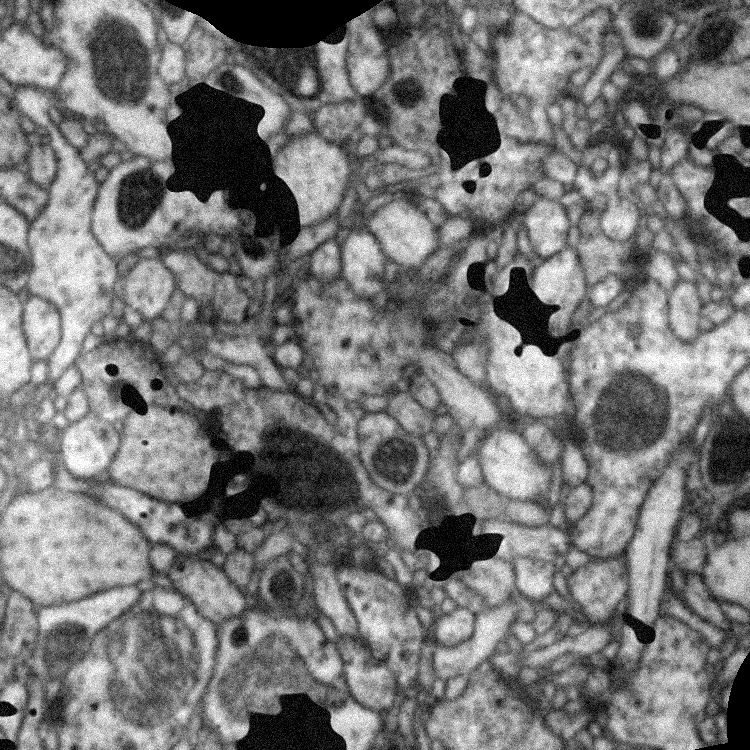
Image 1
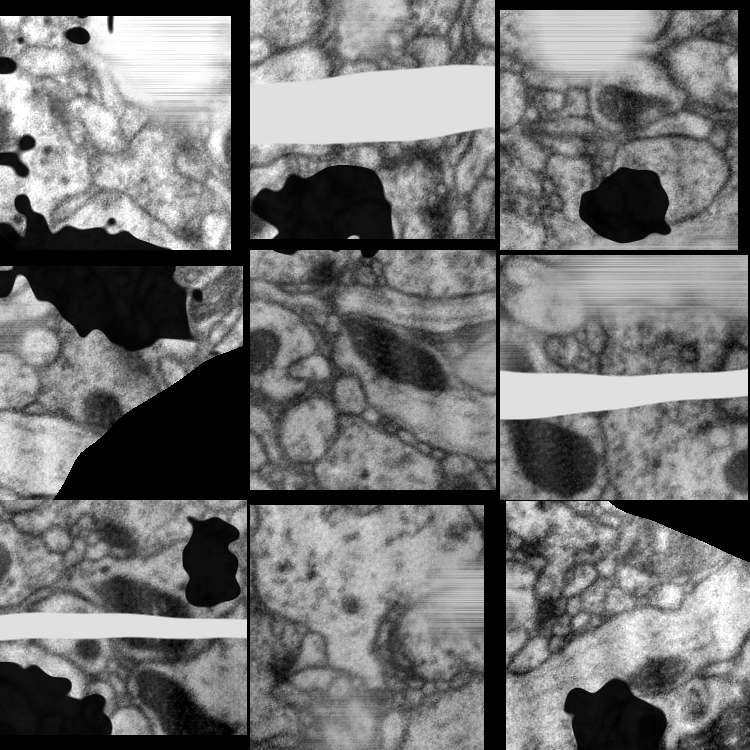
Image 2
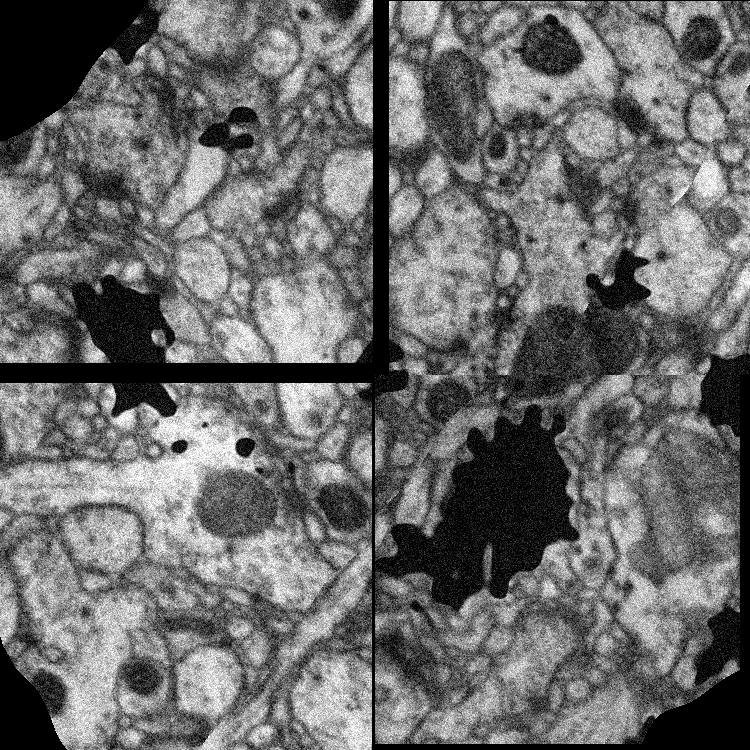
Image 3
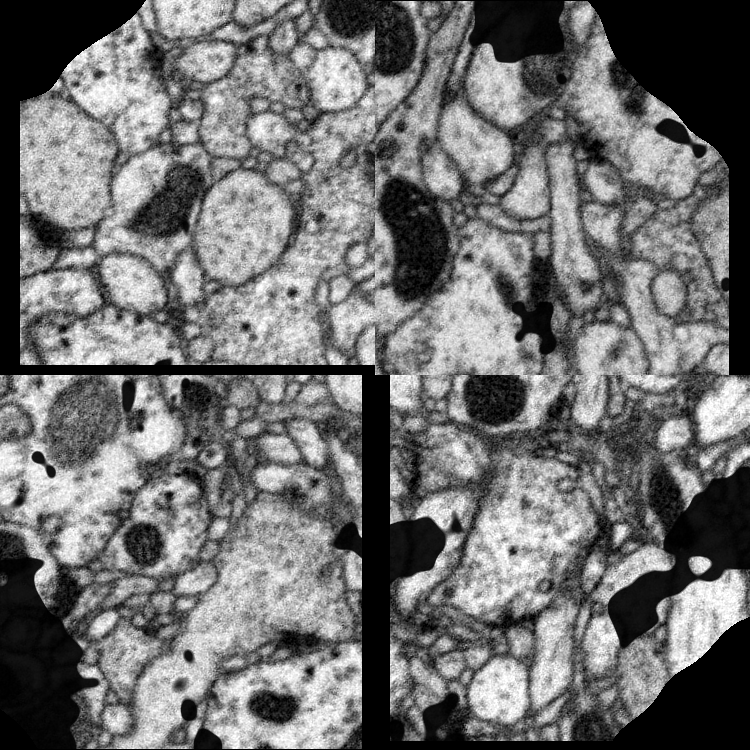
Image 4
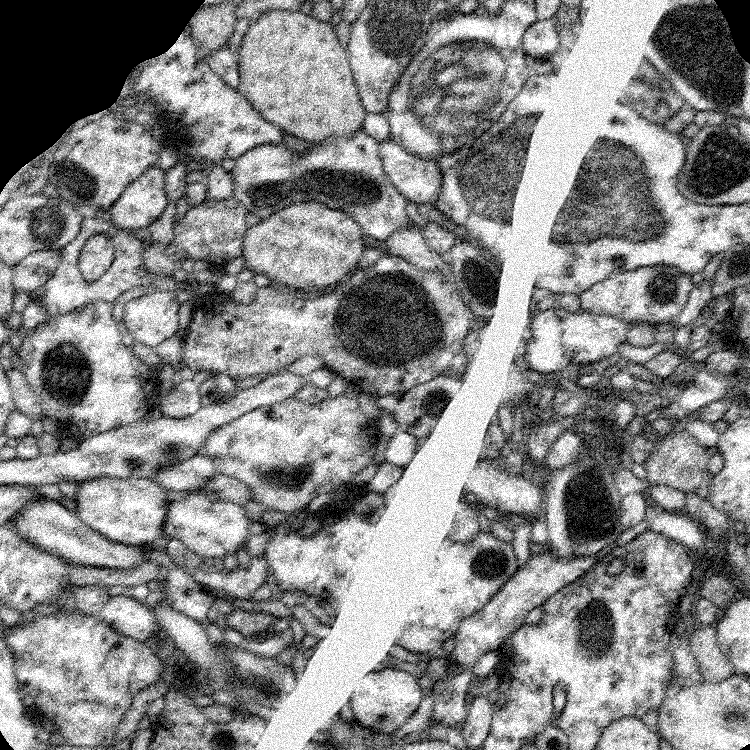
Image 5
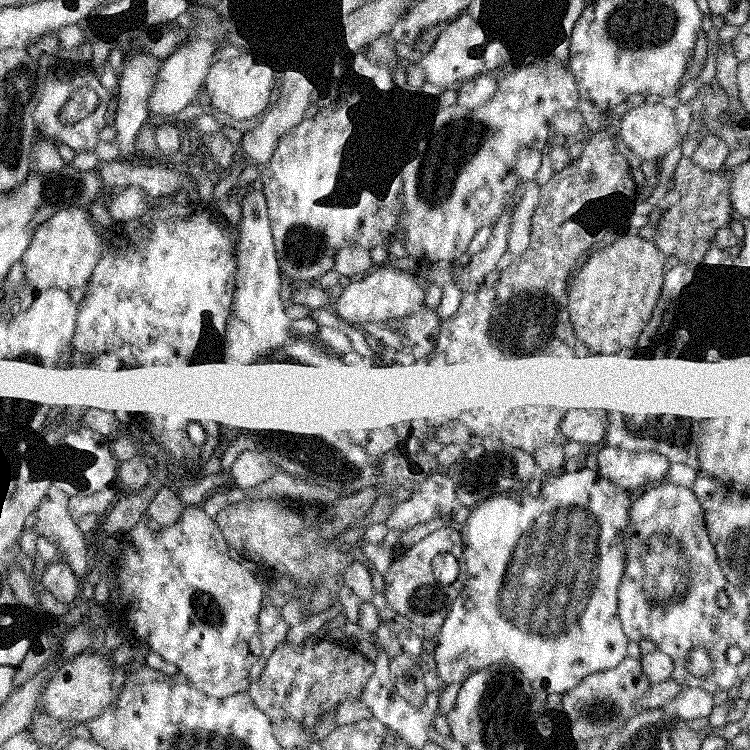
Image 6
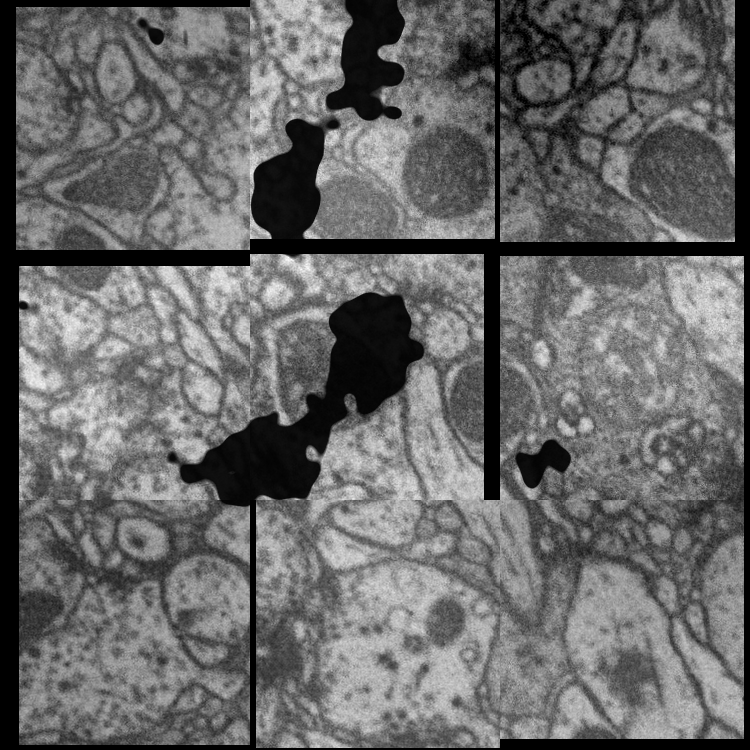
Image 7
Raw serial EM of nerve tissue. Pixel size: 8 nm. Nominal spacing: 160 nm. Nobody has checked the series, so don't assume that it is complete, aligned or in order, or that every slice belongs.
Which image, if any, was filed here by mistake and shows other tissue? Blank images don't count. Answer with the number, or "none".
7

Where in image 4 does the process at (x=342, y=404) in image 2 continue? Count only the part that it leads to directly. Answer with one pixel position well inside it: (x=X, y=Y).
(x=674, y=434)

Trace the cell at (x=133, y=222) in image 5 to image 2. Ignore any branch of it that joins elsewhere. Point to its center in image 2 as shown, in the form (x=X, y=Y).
(x=505, y=101)

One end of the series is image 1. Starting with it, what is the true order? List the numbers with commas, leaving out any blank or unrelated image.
1, 3, 5, 6, 4, 2

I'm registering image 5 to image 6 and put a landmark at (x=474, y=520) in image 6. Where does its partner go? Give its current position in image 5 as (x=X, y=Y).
(x=558, y=287)

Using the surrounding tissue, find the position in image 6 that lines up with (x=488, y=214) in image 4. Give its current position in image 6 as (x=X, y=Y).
(x=431, y=75)

